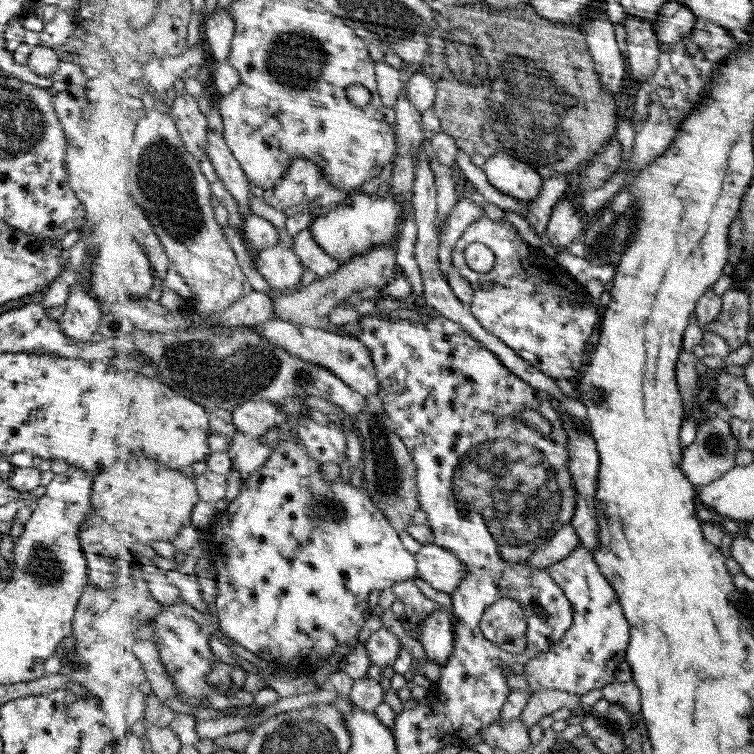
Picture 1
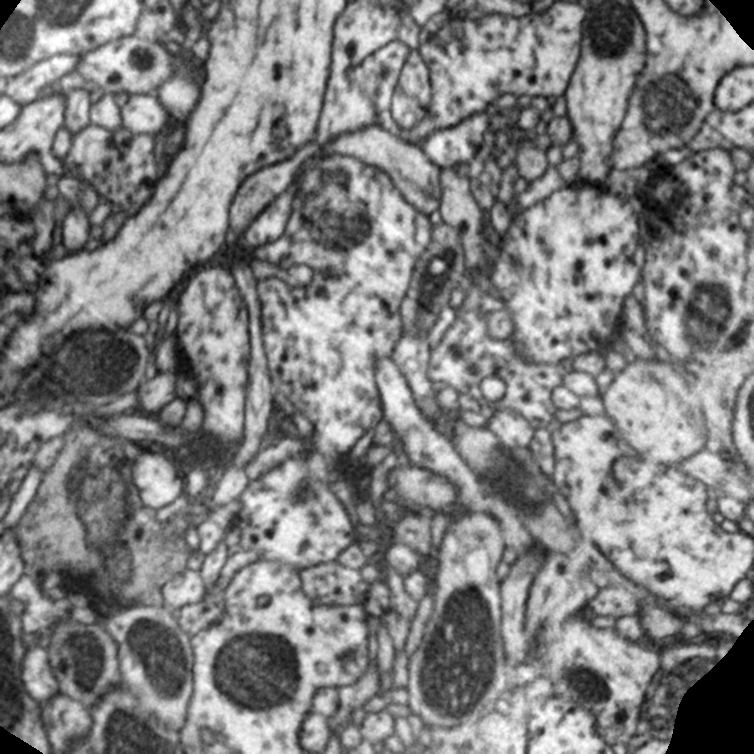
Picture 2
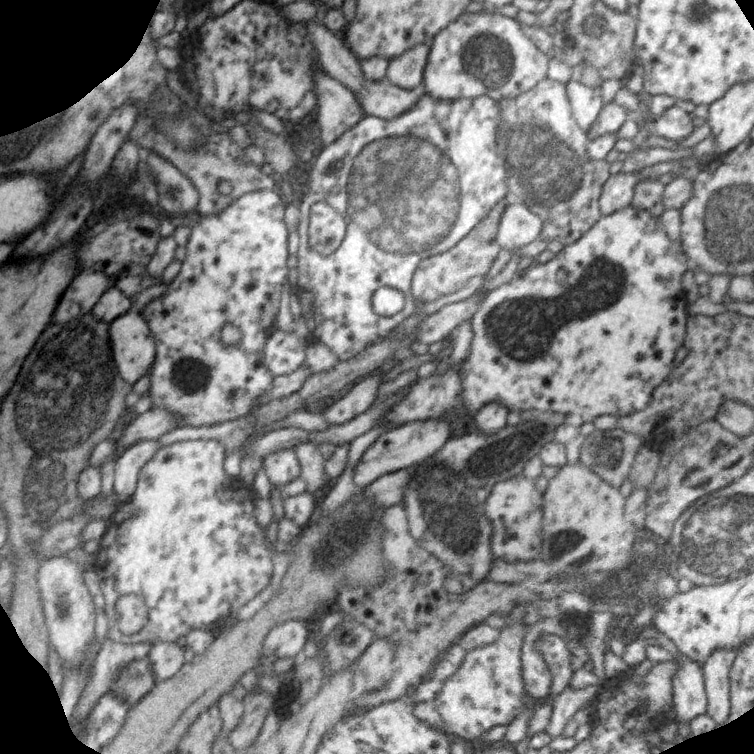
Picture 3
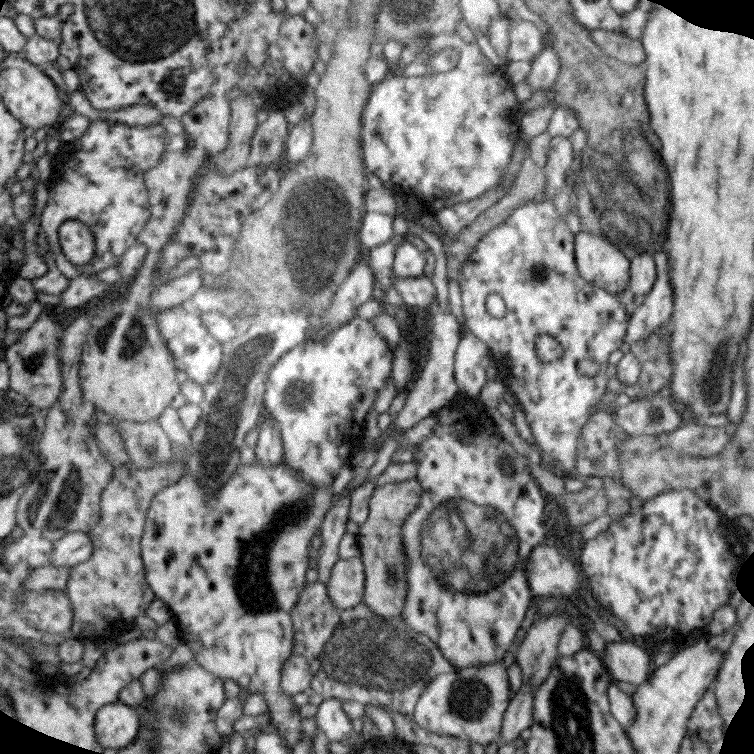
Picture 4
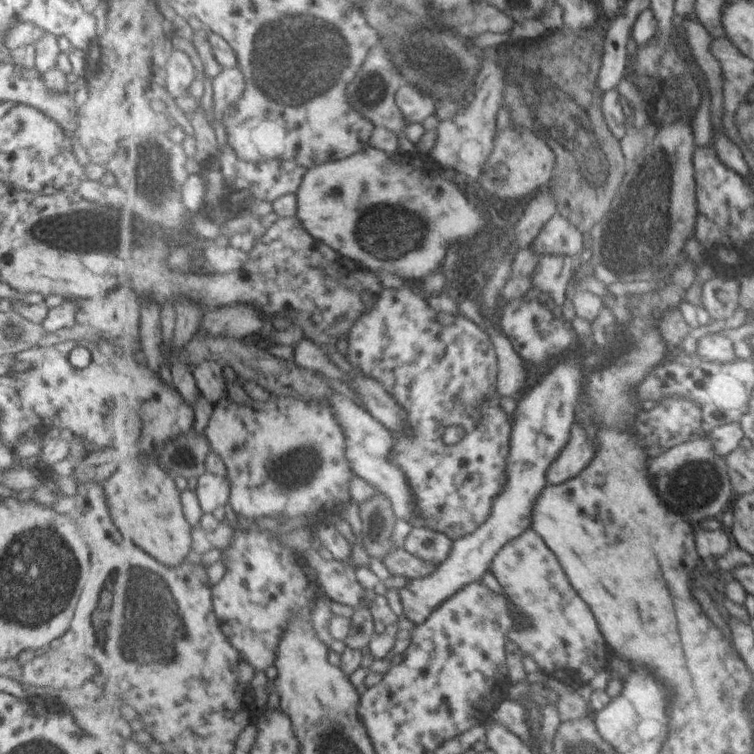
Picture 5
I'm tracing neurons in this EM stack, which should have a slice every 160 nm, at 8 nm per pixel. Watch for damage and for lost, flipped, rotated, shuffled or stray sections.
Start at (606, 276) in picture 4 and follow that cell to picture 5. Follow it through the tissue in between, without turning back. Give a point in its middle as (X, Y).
(521, 163)

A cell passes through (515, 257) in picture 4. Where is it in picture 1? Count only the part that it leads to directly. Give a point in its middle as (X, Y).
(547, 321)

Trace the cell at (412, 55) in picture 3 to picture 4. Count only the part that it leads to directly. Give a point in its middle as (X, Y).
(520, 717)

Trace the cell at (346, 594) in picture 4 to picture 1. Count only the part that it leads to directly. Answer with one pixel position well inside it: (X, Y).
(444, 570)

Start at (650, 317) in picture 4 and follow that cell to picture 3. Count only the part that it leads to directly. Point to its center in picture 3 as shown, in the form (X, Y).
(78, 298)

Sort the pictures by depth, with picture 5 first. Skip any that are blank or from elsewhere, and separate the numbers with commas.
5, 2, 1, 3, 4

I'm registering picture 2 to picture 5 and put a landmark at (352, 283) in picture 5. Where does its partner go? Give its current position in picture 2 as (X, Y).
(345, 467)

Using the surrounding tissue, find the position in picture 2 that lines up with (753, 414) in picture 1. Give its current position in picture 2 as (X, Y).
(93, 122)

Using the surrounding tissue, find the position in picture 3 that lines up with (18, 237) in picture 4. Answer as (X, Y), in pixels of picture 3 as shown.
(590, 698)

